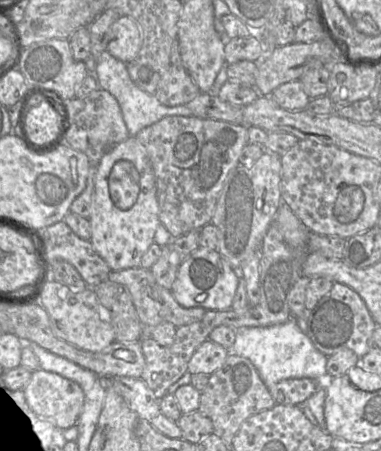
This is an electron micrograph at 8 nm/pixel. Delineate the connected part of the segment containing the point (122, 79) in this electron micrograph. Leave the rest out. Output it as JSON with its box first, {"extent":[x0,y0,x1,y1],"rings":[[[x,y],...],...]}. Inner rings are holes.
{"extent":[94,50,192,136],"rings":[[[107,50],[97,59],[94,77],[99,87],[108,91],[117,100],[129,136],[136,136],[142,129],[155,124],[167,116],[192,116],[187,105],[169,107],[162,104],[156,97],[140,89],[130,78],[126,63],[113,57]]]}

